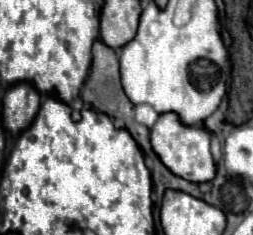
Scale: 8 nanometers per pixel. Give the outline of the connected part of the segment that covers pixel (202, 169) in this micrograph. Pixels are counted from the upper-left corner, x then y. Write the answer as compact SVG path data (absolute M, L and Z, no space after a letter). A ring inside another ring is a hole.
M165 112L159 114L157 122L151 128L151 144L157 156L175 172L177 176L183 176L185 180L191 182L209 182L215 178L215 160L211 154L211 136L205 128L199 126L187 126L181 122L179 114L175 112Z

